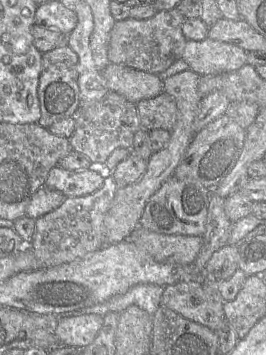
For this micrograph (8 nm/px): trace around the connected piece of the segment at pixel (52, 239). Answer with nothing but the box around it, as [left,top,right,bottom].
[28,173,117,269]

